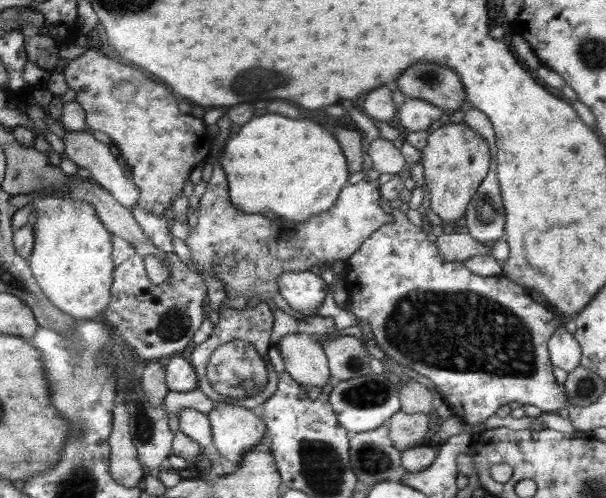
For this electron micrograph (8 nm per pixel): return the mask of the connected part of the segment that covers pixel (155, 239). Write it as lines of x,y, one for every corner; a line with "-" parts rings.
138,205
131,212
136,224
140,227
141,233
146,235
146,238
152,245
156,245
164,253
173,251
172,237
168,229
168,219
165,216
153,215
153,213
146,212

